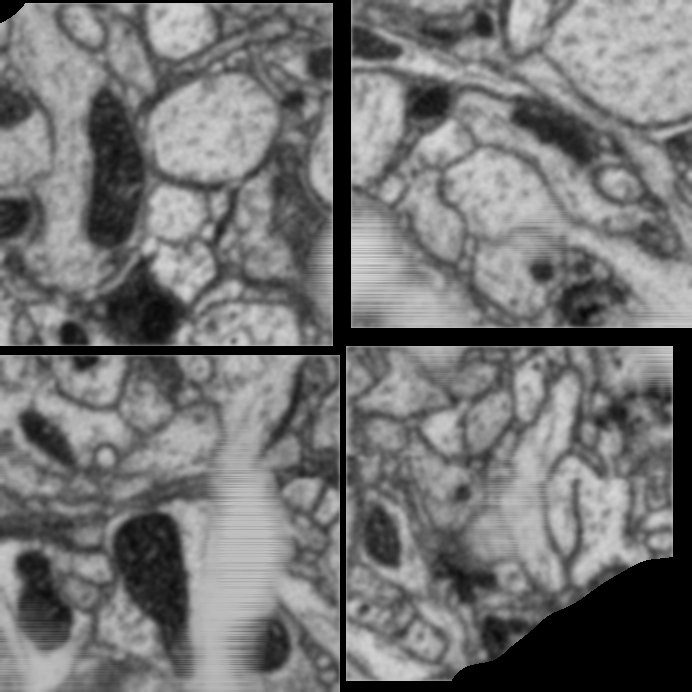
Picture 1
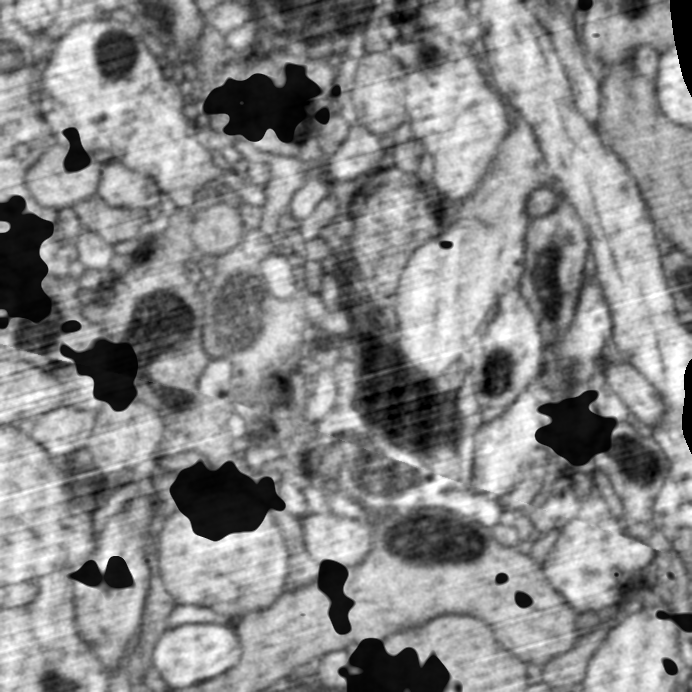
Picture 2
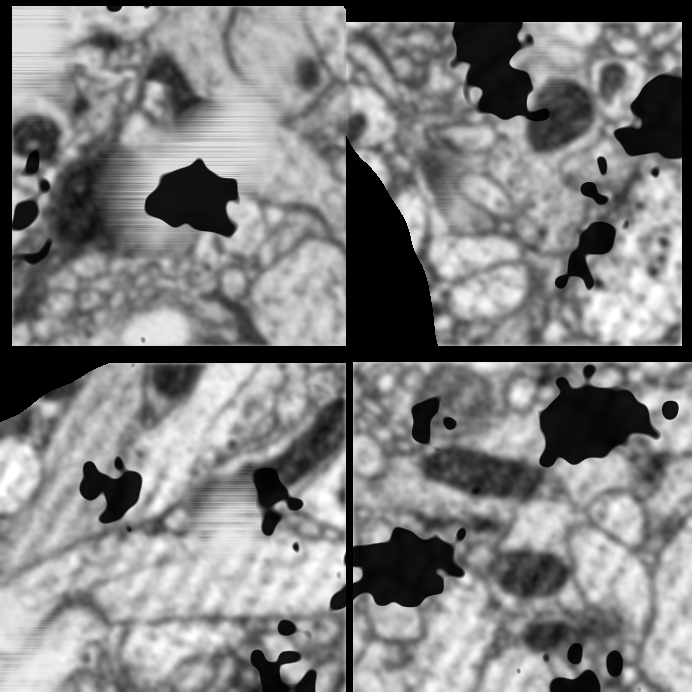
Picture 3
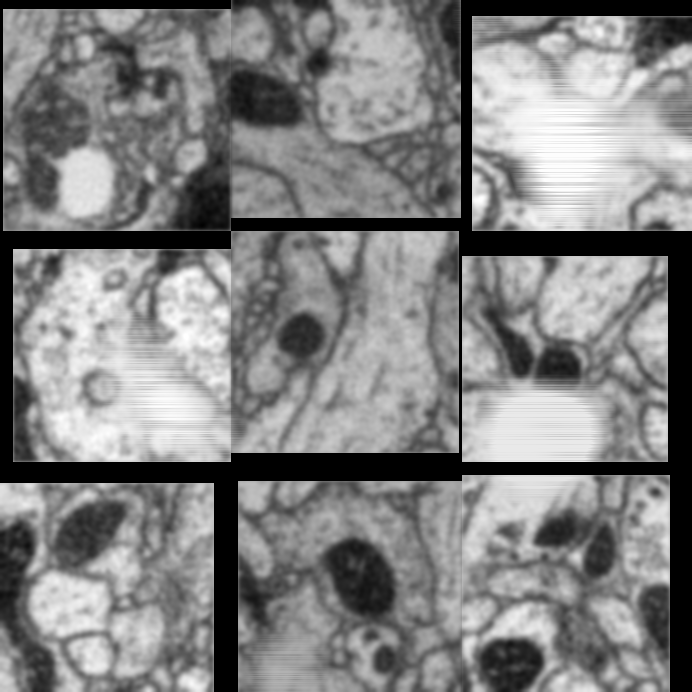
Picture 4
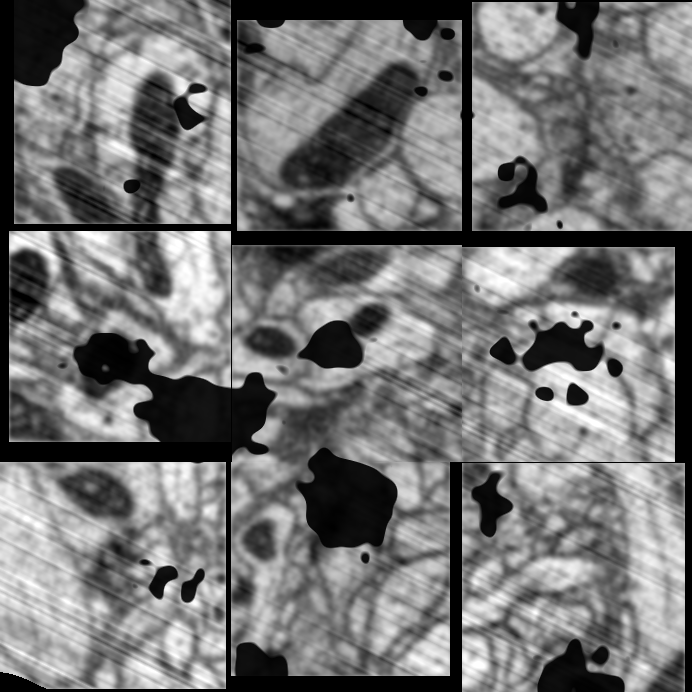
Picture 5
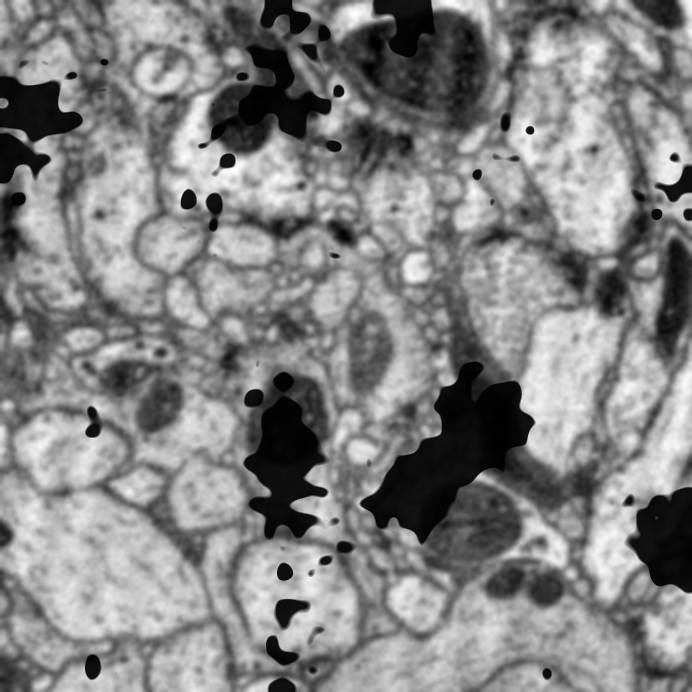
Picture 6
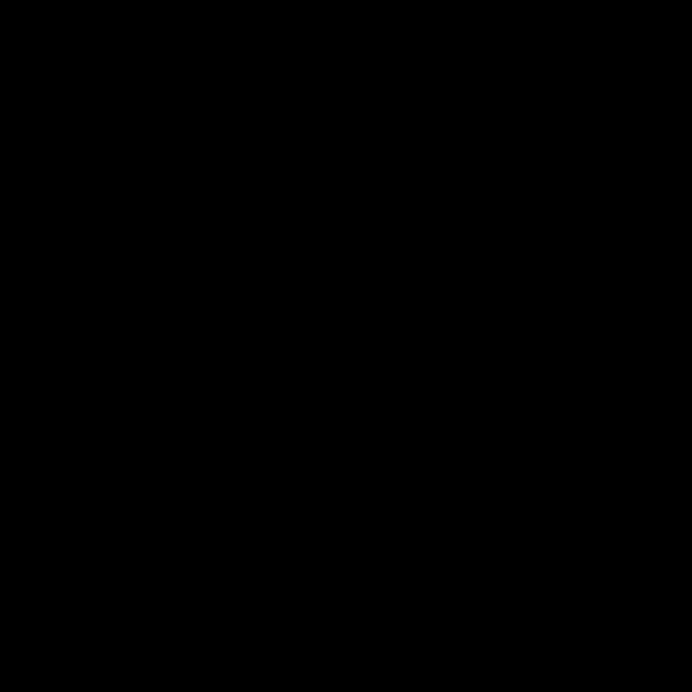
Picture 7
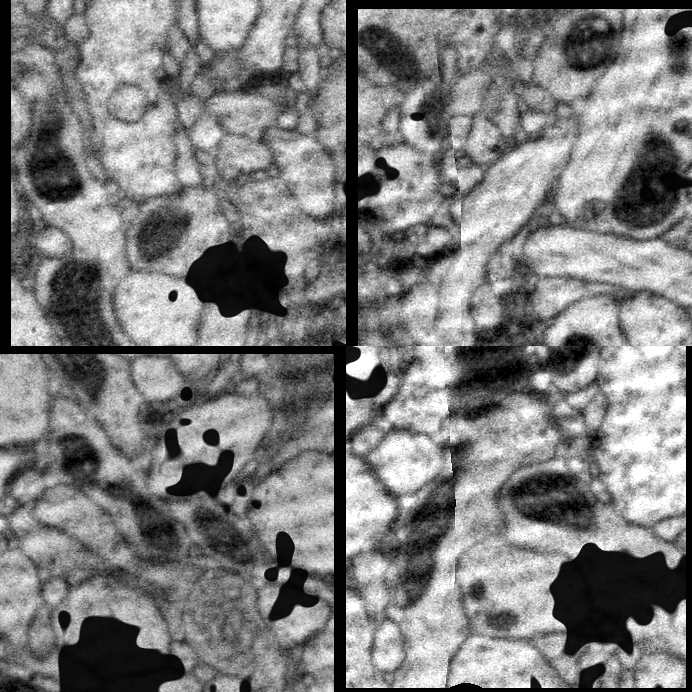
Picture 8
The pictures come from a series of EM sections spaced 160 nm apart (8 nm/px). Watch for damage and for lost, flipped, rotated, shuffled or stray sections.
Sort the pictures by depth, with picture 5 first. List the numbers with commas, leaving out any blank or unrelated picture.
5, 1, 8, 4, 3, 2, 6

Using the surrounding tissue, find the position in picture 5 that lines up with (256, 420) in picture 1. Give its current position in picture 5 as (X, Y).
(300, 374)

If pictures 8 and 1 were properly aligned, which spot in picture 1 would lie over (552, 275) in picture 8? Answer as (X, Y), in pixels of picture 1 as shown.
(156, 417)

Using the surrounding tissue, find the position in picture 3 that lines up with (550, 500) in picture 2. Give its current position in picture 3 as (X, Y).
(80, 17)

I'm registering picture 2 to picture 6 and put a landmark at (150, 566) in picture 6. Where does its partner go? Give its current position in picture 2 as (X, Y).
(60, 518)

